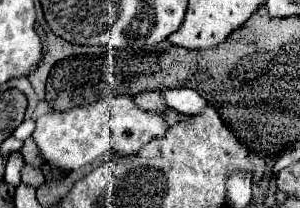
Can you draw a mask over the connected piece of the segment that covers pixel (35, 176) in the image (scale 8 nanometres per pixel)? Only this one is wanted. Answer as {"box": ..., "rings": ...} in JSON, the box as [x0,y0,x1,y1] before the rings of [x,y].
{"box":[21,166,45,188],"rings":[[[25,166],[25,168],[21,170],[21,178],[23,178],[25,184],[35,186],[35,188],[39,188],[39,186],[45,182],[43,172],[41,172],[39,168],[33,168],[33,166]]]}

